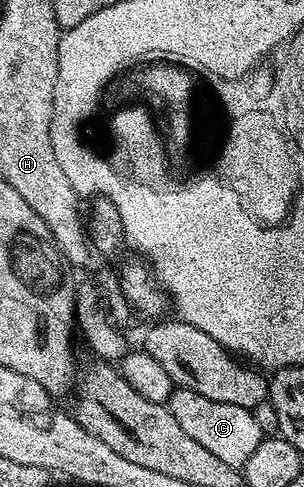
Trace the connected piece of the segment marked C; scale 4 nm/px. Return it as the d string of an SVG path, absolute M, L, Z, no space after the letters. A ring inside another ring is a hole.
M176 389L166 407L170 410L173 420L181 424L181 432L193 436L201 448L213 452L224 464L242 468L264 440L261 428L257 428L257 420L253 420L251 411L237 408L237 404L217 404L217 400L208 400L197 392Z

